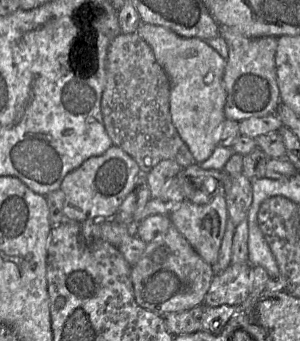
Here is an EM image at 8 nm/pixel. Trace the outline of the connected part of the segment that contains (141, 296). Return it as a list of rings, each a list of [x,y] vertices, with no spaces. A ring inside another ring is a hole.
[[[171,223],[161,236],[148,242],[140,259],[131,267],[131,282],[137,304],[157,315],[182,312],[204,303],[215,273]]]

